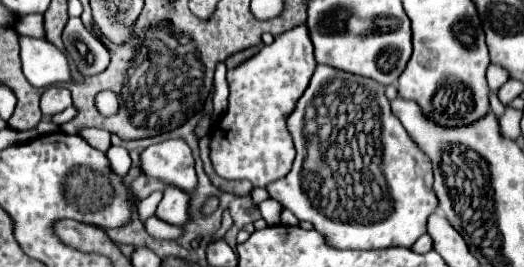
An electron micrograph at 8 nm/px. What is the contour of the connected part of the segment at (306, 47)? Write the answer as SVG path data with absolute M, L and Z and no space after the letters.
M301 24L227 72L229 106L209 132L211 162L221 178L251 180L253 186L267 188L267 184L289 174L295 146L287 130L287 116L309 86L315 66L313 44L307 26Z

